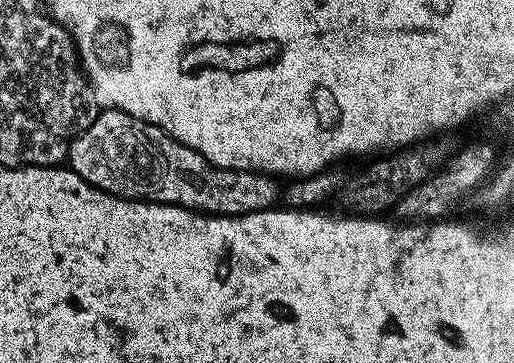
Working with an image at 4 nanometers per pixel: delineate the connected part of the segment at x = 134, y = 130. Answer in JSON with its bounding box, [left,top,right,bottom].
[67,110,281,214]

